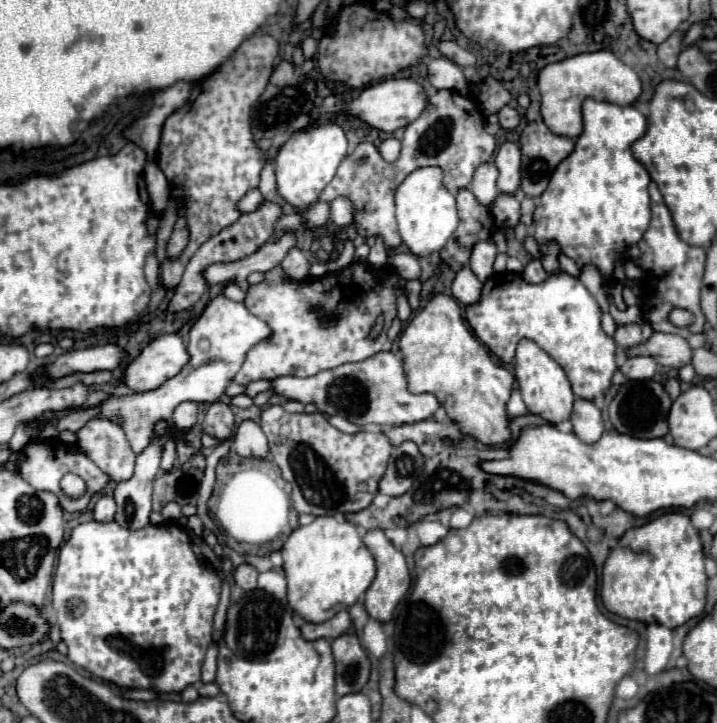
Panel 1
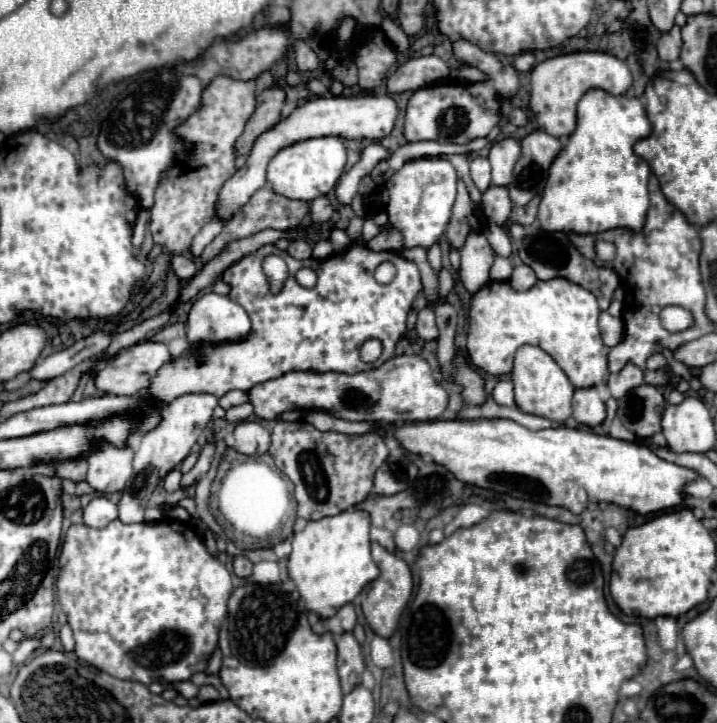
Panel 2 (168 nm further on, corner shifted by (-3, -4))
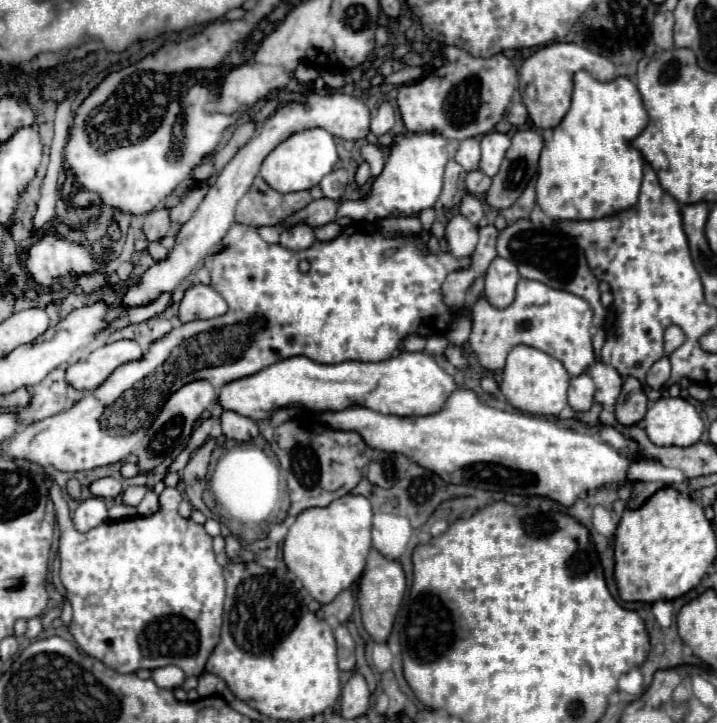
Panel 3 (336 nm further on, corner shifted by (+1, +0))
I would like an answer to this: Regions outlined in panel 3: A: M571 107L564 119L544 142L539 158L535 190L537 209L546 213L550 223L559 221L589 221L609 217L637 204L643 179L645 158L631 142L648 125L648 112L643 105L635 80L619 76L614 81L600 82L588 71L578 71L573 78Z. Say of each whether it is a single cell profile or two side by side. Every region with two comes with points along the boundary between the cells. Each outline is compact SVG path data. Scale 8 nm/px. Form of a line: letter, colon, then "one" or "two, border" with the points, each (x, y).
A: one

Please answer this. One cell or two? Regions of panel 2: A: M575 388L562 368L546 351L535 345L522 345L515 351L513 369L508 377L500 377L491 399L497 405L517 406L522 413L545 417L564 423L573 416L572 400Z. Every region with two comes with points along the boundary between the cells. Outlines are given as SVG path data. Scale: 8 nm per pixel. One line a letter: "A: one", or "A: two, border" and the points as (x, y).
A: two, border (509, 376), (513, 386), (513, 401), (515, 405)

